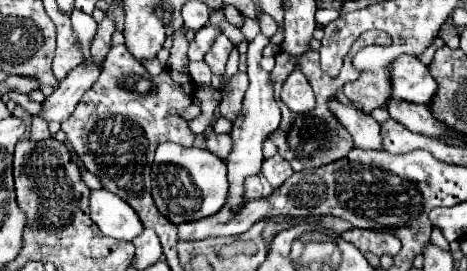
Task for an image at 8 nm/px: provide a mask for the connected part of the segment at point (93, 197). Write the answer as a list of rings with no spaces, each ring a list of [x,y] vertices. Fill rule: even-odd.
[[[106,189],[90,191],[90,219],[104,235],[122,241],[132,241],[142,231],[142,223],[134,209]]]

